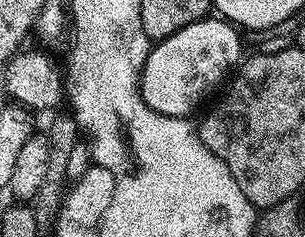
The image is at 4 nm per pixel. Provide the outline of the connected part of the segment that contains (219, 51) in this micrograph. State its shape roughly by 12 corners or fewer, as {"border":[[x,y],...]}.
{"border":[[208,16],[149,51],[141,99],[188,117],[240,65],[237,26]]}

